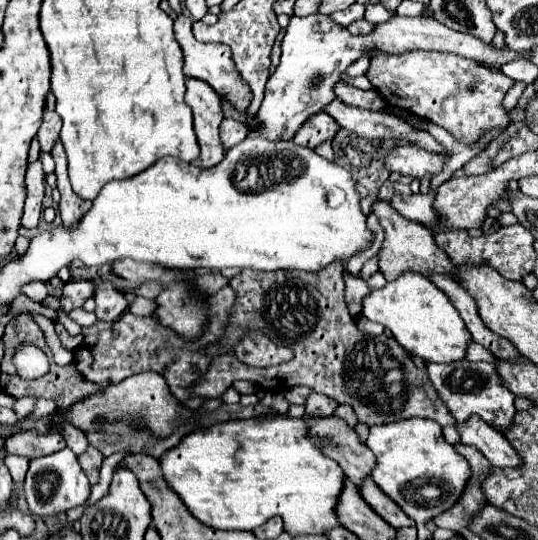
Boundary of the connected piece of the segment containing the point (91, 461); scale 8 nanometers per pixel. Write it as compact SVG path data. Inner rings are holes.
M88 445L88 449L82 455L78 455L78 463L84 469L84 473L86 473L86 477L90 479L92 485L98 483L98 471L102 467L102 459L104 459L102 453L92 445Z

